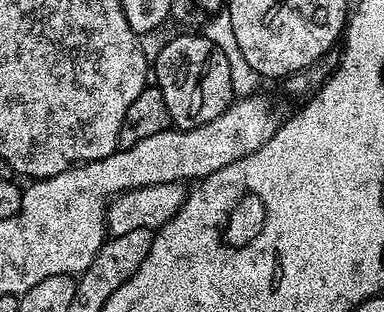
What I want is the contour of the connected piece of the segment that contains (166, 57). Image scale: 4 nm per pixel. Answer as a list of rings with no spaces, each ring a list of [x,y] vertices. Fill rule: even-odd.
[[[203,33],[176,35],[157,53],[156,59],[154,55],[154,83],[166,97],[172,123],[182,131],[214,121],[234,99],[229,62],[218,45]]]

